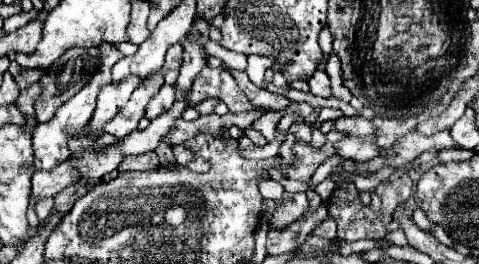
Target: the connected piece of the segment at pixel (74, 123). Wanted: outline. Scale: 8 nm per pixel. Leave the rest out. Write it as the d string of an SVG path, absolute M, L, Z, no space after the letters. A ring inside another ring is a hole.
M102 47L102 71L98 73L98 77L92 77L84 89L80 93L76 93L70 101L66 101L62 107L58 107L56 115L48 121L48 123L38 123L36 129L34 129L34 135L32 135L32 147L34 147L34 157L40 161L40 171L46 171L46 169L54 169L54 165L62 163L66 157L70 157L70 149L68 149L68 141L72 139L72 135L68 131L74 131L74 133L80 133L84 129L84 125L88 125L88 121L92 119L92 113L94 113L94 107L96 107L96 97L98 97L98 91L110 83L110 69L112 65L120 59L120 51L116 47Z

